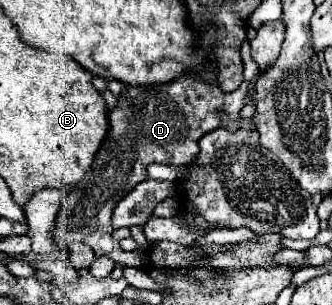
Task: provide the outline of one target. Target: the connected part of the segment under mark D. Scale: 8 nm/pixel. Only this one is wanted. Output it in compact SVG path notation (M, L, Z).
M180 76L170 84L126 86L118 96L118 106L108 112L110 136L104 140L92 170L82 178L78 188L70 190L62 204L56 220L56 240L64 246L84 242L96 256L106 254L124 266L146 268L146 262L138 252L124 252L118 246L118 240L112 238L112 212L116 204L146 178L146 166L150 162L170 166L184 166L192 162L200 150L198 140L220 128L224 122L236 120L240 122L240 128L252 128L252 120L240 116L246 94L248 82L242 82L234 92L222 92L216 82L196 76Z

